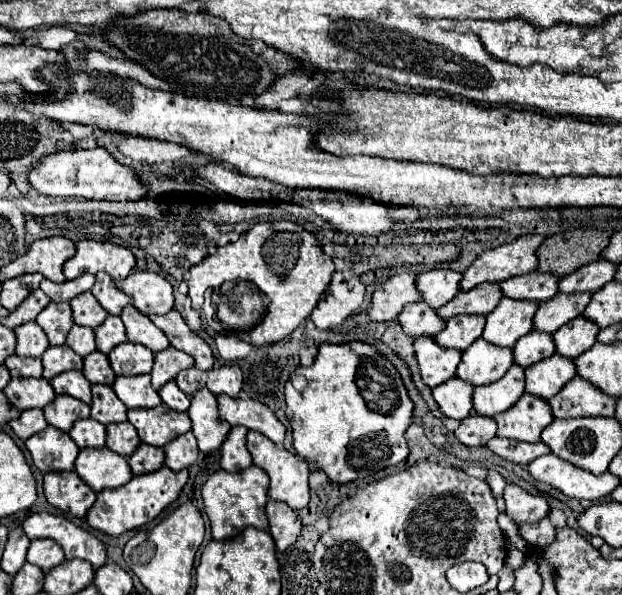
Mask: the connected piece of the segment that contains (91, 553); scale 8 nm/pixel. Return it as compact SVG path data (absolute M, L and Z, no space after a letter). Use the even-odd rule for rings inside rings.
M32 513L22 523L24 533L28 539L52 539L56 541L64 553L66 559L84 559L92 563L94 569L102 567L106 563L106 549L104 545L88 531L76 527L72 521L68 521L62 515L52 513Z

